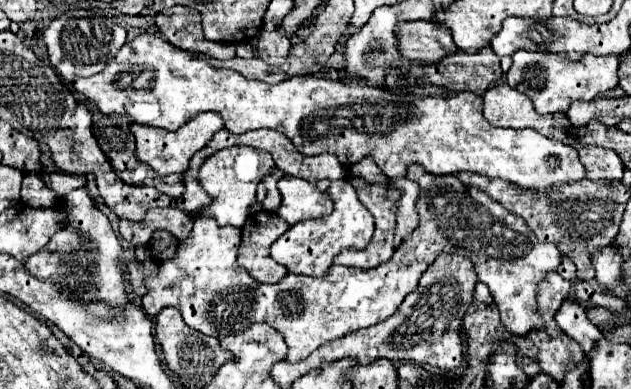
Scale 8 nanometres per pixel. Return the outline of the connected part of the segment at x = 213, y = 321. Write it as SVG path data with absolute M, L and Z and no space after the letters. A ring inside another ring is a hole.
M407 175L407 177L417 181L421 187L421 195L417 199L419 225L417 229L413 229L413 235L409 235L409 239L405 239L405 243L401 243L395 249L393 257L377 269L359 271L343 265L333 265L325 277L305 277L305 275L287 273L279 283L263 285L253 281L251 275L237 265L237 249L241 239L217 239L215 219L209 219L207 215L199 215L195 217L191 237L179 245L177 257L171 261L161 261L159 273L145 281L149 293L141 299L141 305L149 317L157 317L159 311L165 307L177 307L181 309L181 315L191 329L213 337L239 333L253 323L267 323L285 337L289 345L287 361L297 363L307 359L307 355L313 353L313 349L317 349L327 341L339 339L351 331L371 327L391 317L397 311L397 307L403 303L405 295L417 289L417 283L423 271L435 261L439 253L457 253L473 261L479 281L489 287L501 311L501 321L513 335L525 335L533 327L539 327L541 315L537 313L537 299L535 299L537 285L547 273L557 271L561 263L561 253L557 251L557 247L537 241L537 237L533 237L533 231L529 237L529 227L521 217L507 211L497 201L489 199L477 187L475 189L465 187L455 175Z

